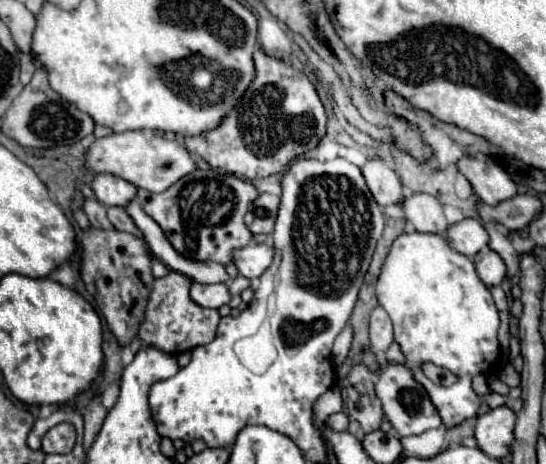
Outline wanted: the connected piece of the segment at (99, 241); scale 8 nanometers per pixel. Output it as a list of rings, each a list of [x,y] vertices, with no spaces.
[[[94,228],[82,232],[82,264],[80,276],[86,290],[96,298],[100,312],[104,314],[110,332],[116,336],[118,344],[130,346],[134,336],[138,334],[140,324],[146,316],[146,306],[150,300],[150,292],[154,286],[152,276],[152,256],[144,238],[134,236],[130,232],[122,232],[116,228]]]

